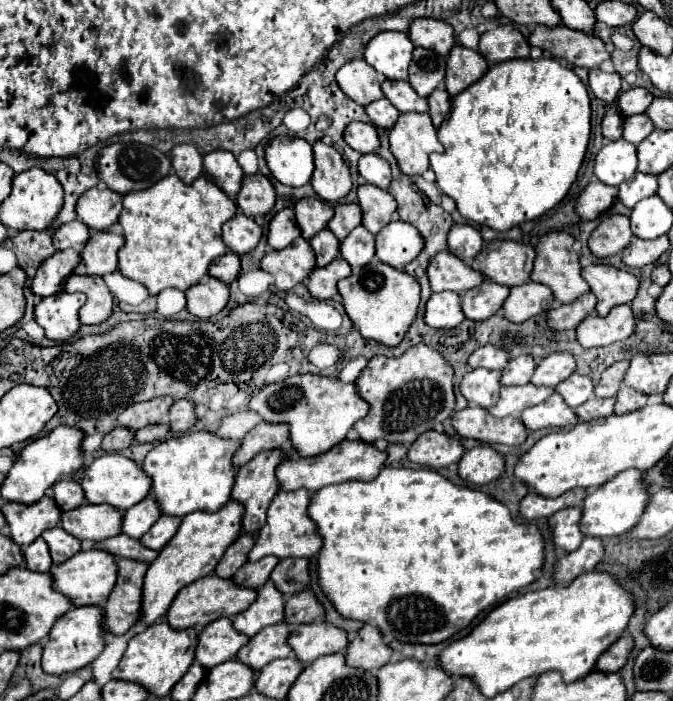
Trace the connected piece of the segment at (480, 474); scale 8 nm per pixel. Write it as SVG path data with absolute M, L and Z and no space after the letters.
M490 446L466 450L458 462L458 476L472 484L488 484L504 472L504 458Z

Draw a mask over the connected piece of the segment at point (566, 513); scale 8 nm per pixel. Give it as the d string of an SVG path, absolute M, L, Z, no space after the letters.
M564 508L548 518L548 524L552 528L552 542L556 546L558 554L568 554L576 550L584 534L580 532L580 508Z

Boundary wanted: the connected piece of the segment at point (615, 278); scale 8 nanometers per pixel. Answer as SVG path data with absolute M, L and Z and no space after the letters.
M590 264L582 270L582 276L590 284L590 292L598 298L596 312L600 316L608 316L618 304L632 302L640 286L634 274L606 264Z

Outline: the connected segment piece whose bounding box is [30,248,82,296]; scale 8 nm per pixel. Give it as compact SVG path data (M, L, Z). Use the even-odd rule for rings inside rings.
M58 250L54 256L42 262L42 266L36 272L36 278L32 280L32 292L38 296L52 296L56 292L62 292L66 286L66 280L74 274L74 268L80 264L80 254L76 250Z

